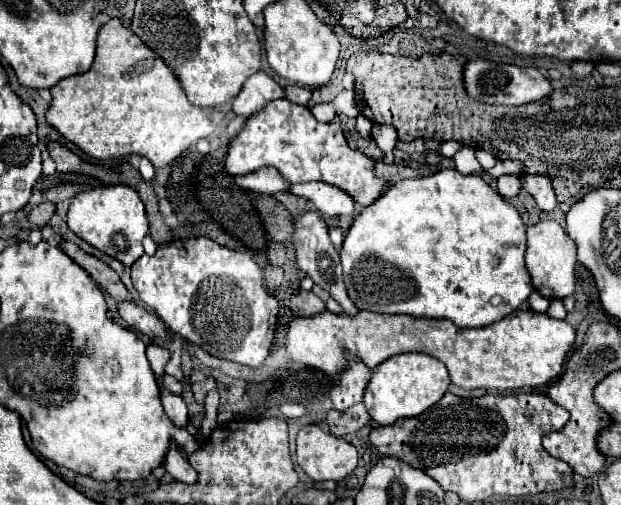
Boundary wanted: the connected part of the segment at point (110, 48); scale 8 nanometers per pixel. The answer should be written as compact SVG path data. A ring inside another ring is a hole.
M111 18L101 30L99 30L99 36L97 36L97 54L95 54L95 62L93 62L93 68L89 68L85 74L77 74L77 76L71 76L71 78L65 78L61 80L53 90L53 102L51 102L51 108L47 110L47 122L51 126L55 126L69 142L73 142L75 146L79 146L85 154L93 156L93 158L99 158L99 160L109 160L109 158L117 158L117 156L125 156L125 154L139 154L139 156L145 156L151 160L151 164L155 168L161 168L161 166L167 166L171 164L181 152L185 152L189 146L193 146L197 140L201 138L209 138L225 120L225 112L219 110L219 108L211 108L211 106L195 106L187 100L187 94L185 94L185 88L179 80L179 76L163 62L161 56L157 56L151 48L147 48L147 44L135 34L131 32L129 28L123 26L123 22L119 18Z

